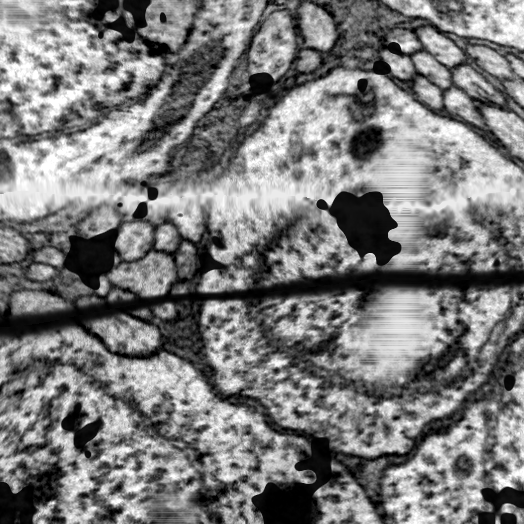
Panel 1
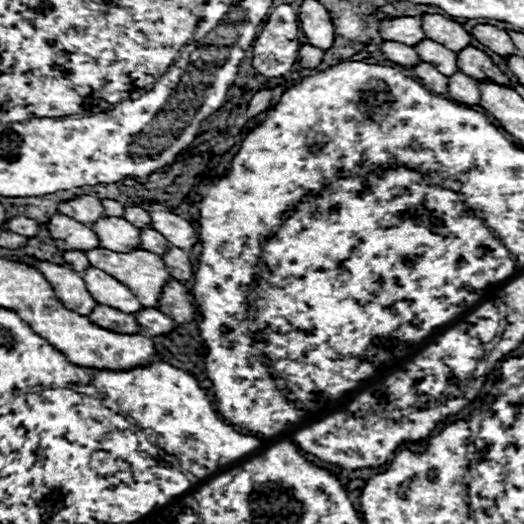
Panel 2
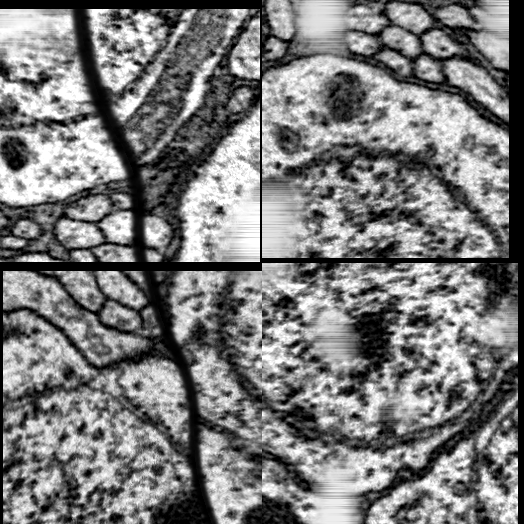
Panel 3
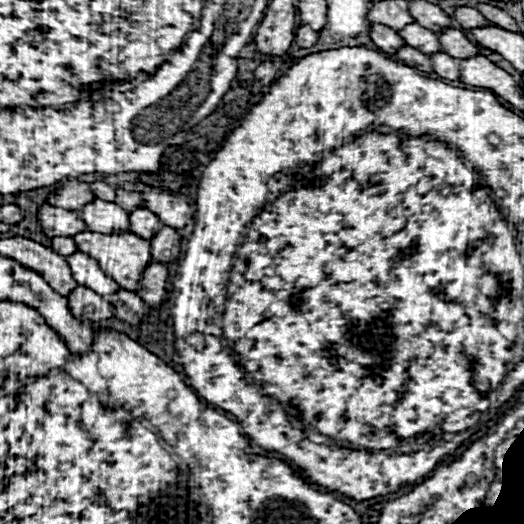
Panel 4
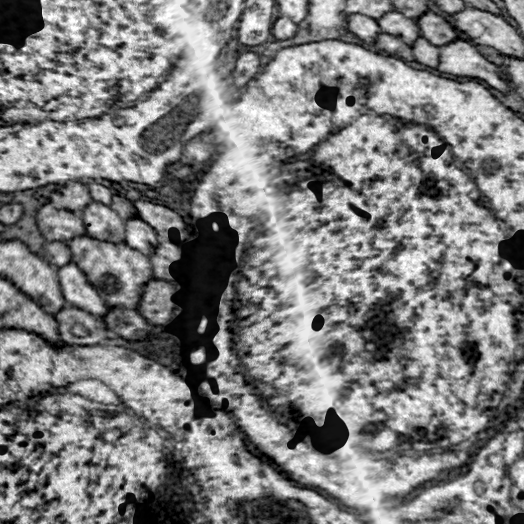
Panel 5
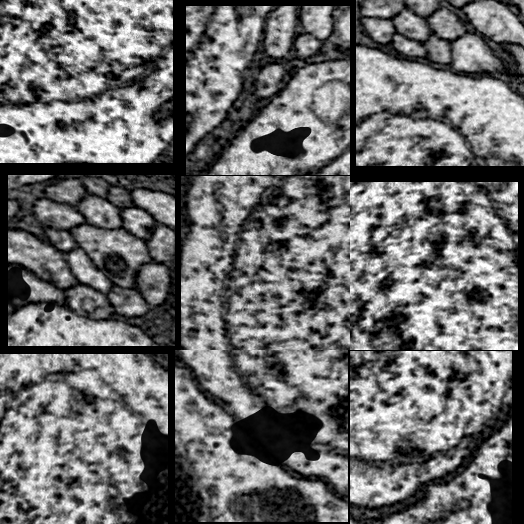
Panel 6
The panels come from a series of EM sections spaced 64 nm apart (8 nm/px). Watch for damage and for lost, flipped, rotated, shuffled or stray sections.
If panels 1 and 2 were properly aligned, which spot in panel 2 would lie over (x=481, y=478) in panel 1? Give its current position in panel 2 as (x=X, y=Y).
(x=449, y=487)

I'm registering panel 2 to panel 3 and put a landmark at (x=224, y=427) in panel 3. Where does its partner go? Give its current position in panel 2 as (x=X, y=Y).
(x=250, y=430)

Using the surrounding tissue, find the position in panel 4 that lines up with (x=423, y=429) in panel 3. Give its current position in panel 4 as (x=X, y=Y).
(x=425, y=433)

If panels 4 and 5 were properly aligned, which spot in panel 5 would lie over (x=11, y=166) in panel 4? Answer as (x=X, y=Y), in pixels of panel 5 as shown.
(x=21, y=168)

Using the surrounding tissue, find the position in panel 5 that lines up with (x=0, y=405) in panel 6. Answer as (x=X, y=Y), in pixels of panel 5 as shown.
(x=15, y=414)

